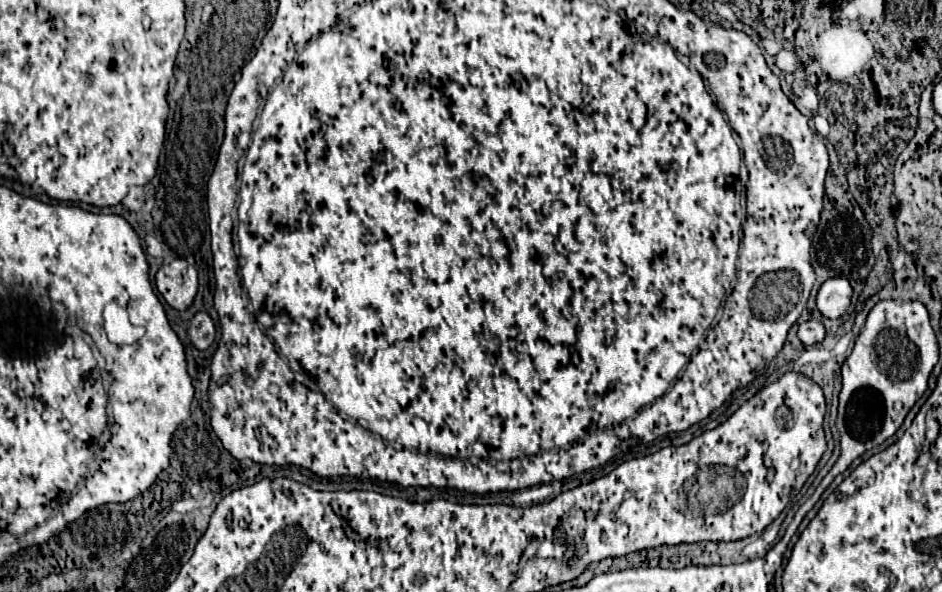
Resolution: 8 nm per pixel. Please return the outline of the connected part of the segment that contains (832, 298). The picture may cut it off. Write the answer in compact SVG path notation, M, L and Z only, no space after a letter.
M833 277L821 285L817 293L817 307L823 313L823 317L837 319L847 313L851 305L851 297L853 297L853 289L849 281L845 277Z

